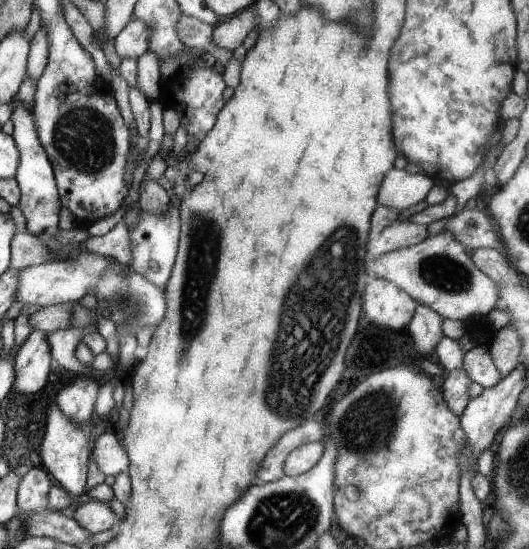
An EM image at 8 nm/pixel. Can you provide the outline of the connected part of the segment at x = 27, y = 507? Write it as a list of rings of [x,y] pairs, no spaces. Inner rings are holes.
[[[30,468],[16,486],[17,511],[24,514],[47,510],[48,492],[53,484],[49,474],[42,468]]]

